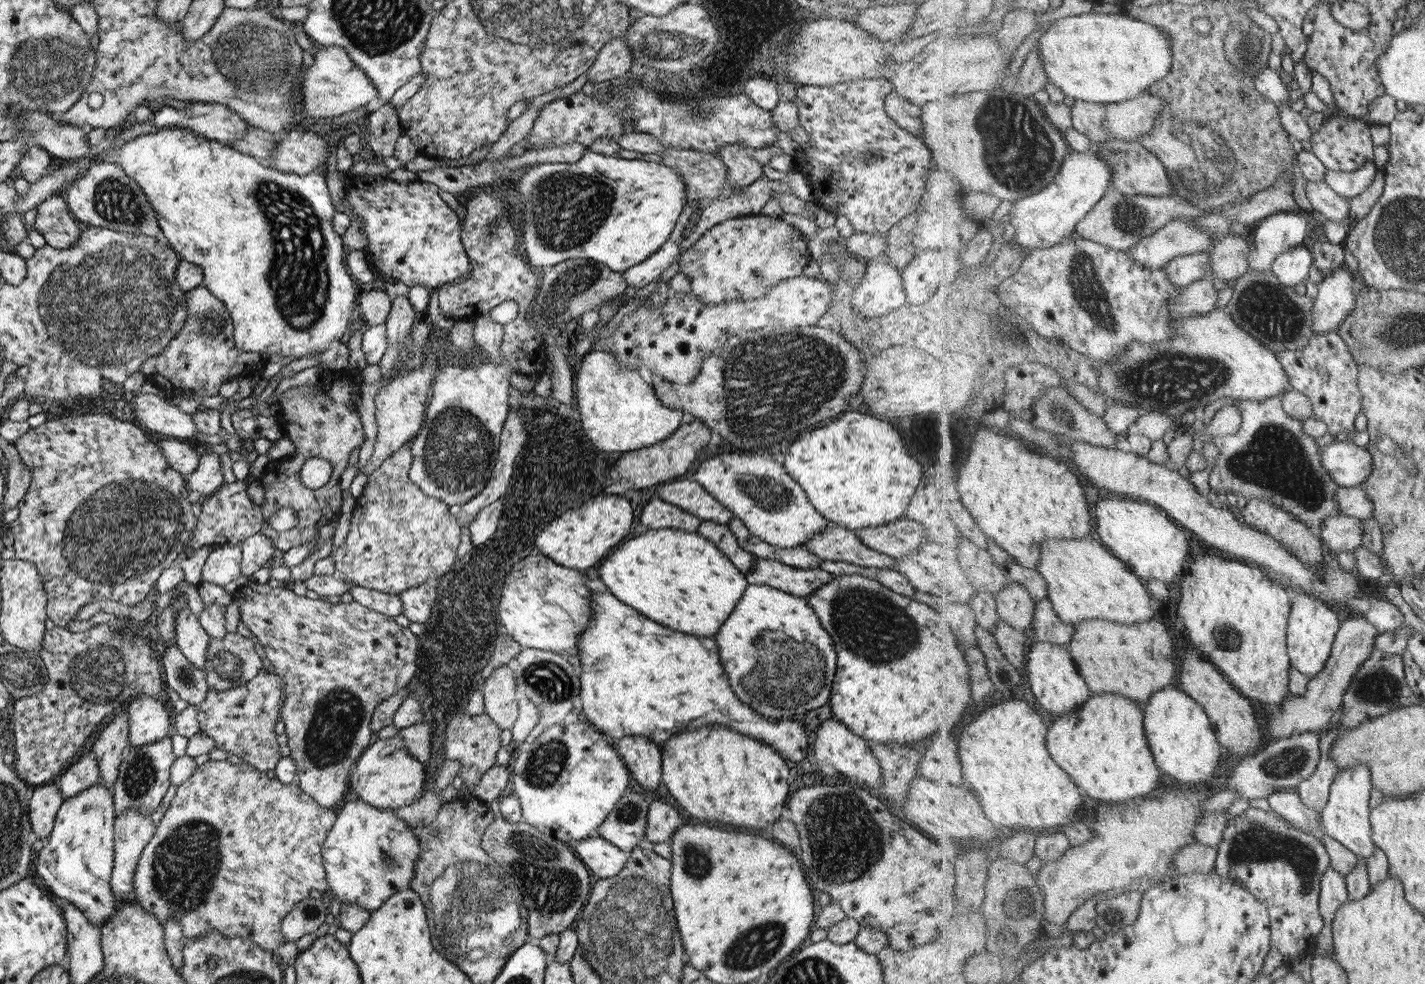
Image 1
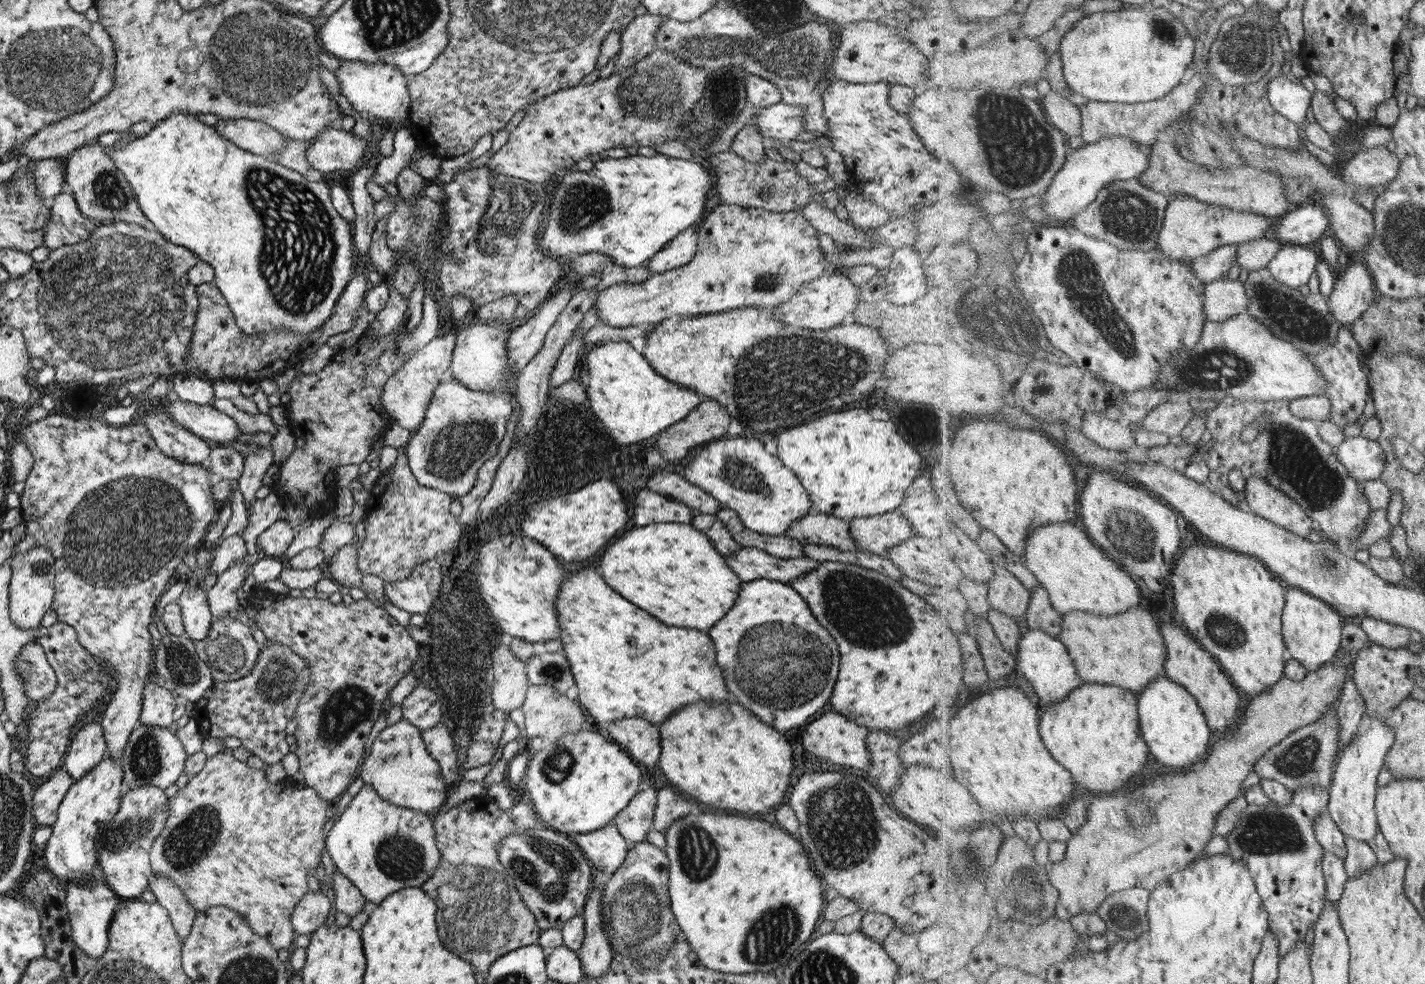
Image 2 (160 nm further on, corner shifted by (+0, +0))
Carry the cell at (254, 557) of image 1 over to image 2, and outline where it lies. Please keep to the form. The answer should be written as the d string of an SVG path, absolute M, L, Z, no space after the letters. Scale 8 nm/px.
M279 518L259 534L255 546L260 557L278 557L284 554L292 539L291 526L284 518Z

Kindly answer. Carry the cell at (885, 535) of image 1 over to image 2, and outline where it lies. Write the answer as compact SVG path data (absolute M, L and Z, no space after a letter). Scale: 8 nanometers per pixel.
M897 511L866 517L851 517L849 535L857 549L882 556L889 548L911 536L907 520Z

